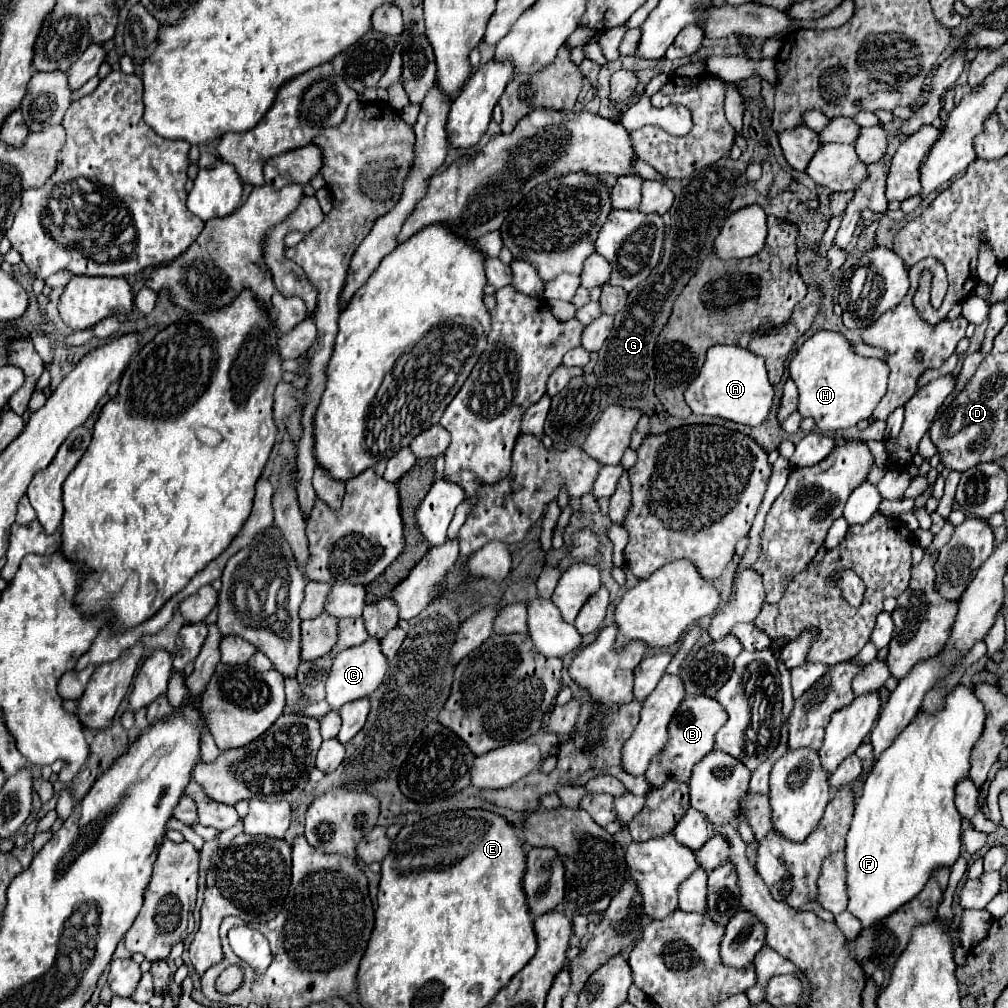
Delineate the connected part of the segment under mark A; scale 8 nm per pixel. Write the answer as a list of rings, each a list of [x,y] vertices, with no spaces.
[[[714,345],[708,349],[700,375],[684,391],[684,399],[694,415],[712,415],[754,427],[768,417],[774,389],[766,377],[764,359],[760,355],[738,345]]]

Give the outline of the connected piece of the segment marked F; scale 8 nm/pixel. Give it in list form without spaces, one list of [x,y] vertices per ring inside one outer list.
[[[958,685],[946,697],[946,709],[936,715],[918,713],[916,719],[898,735],[898,739],[880,755],[856,801],[854,819],[846,835],[847,910],[860,919],[862,927],[872,927],[890,917],[898,907],[914,899],[934,871],[952,867],[962,851],[962,817],[954,805],[954,787],[968,773],[968,755],[984,729],[984,707],[974,691]]]

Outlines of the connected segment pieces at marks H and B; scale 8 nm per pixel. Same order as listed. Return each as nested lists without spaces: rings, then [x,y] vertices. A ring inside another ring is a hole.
[[[818,331],[808,337],[790,361],[790,377],[798,387],[798,411],[812,417],[820,431],[852,427],[868,419],[886,393],[888,365],[882,359],[860,357],[836,331]]]
[[[696,695],[696,697],[686,697],[680,701],[680,707],[676,709],[674,717],[668,723],[668,741],[664,749],[652,757],[650,767],[646,769],[644,777],[652,787],[664,785],[668,779],[676,781],[688,781],[692,767],[714,749],[714,735],[716,731],[724,725],[726,719],[724,707],[716,703],[716,699],[706,697],[706,695]]]

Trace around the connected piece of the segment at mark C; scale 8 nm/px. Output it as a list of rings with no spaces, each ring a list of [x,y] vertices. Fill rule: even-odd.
[[[368,637],[364,643],[340,651],[336,659],[332,661],[332,669],[326,681],[326,701],[332,707],[332,711],[340,711],[344,703],[350,703],[350,701],[356,701],[356,699],[362,699],[374,693],[376,687],[382,683],[386,669],[388,669],[388,659],[380,651],[378,639]]]

